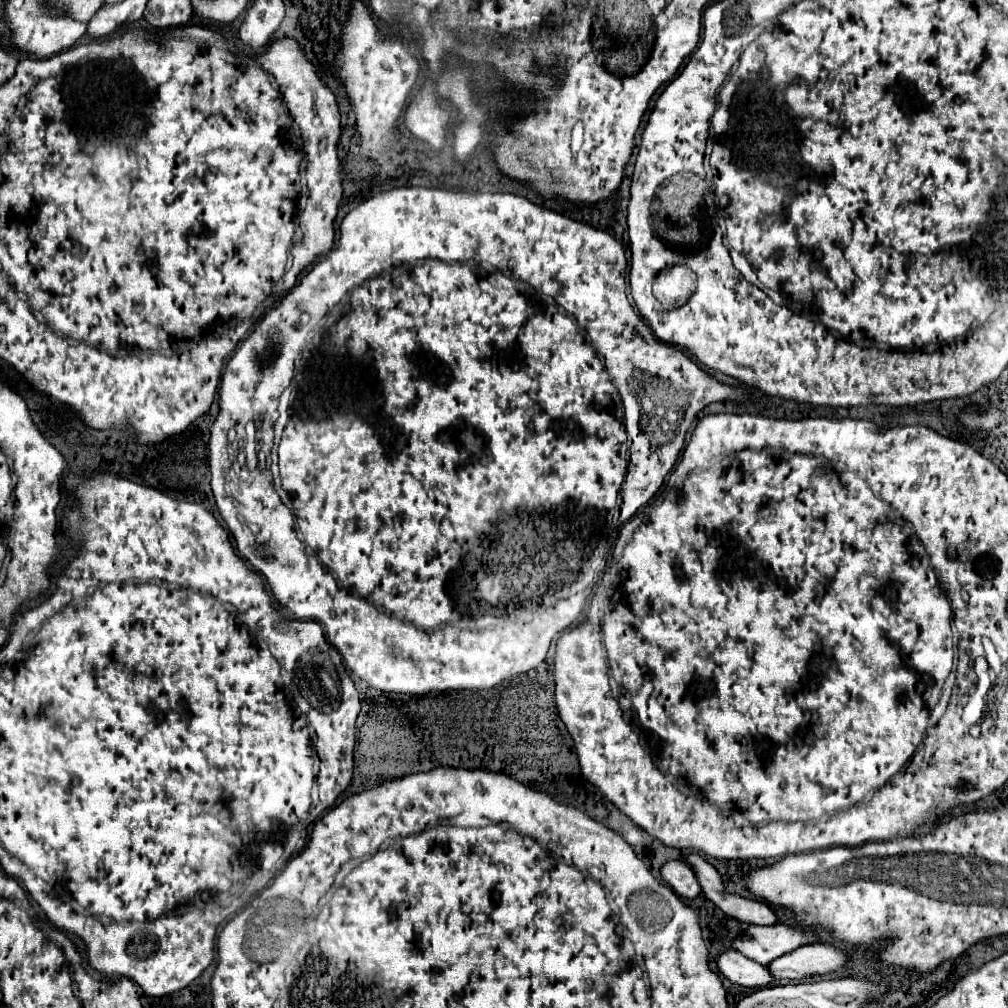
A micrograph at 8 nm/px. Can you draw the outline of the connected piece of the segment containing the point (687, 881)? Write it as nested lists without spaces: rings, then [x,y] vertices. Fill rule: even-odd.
[[[670,860],[662,866],[662,878],[666,884],[680,896],[680,898],[698,898],[702,894],[702,888],[696,880],[694,868],[682,860]]]

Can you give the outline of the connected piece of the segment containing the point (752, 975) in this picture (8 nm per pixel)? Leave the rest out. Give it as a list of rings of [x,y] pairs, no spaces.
[[[726,950],[724,954],[720,954],[718,968],[730,982],[748,988],[764,988],[776,982],[766,966],[756,964],[754,960],[742,956],[736,950]]]

